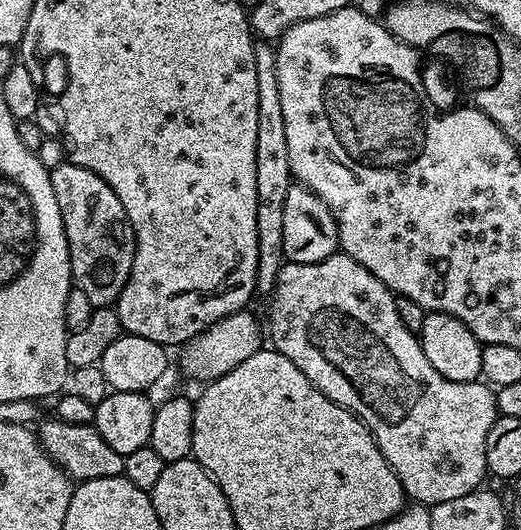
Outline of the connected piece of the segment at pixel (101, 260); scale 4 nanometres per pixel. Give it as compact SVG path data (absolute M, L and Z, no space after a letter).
M63 161L51 166L49 173L68 241L73 286L82 290L91 308L117 304L134 260L134 230L124 205L120 205L120 197L116 197L104 177L84 169L84 165Z

